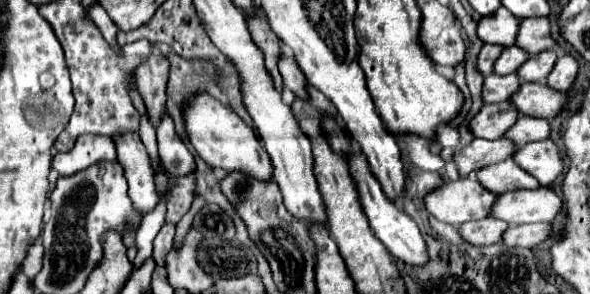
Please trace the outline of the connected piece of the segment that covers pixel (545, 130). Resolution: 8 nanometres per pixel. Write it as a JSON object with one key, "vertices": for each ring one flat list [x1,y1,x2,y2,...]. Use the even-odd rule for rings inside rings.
{"vertices":[[519,115,515,127,511,127,505,137,509,137,513,143,527,145,533,141,545,141,551,137,551,127,547,119,531,119,531,115]]}

